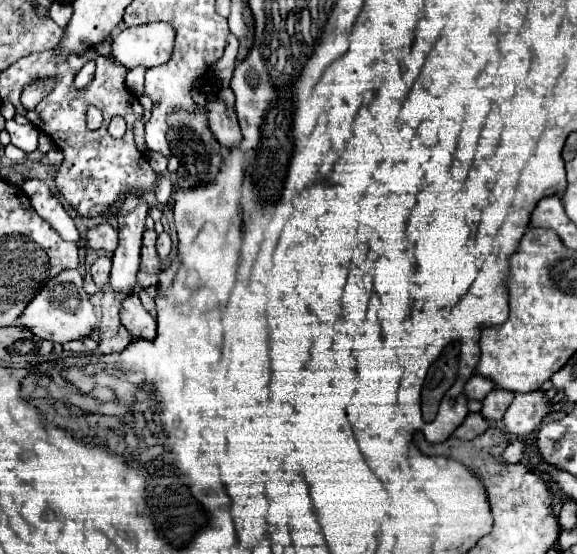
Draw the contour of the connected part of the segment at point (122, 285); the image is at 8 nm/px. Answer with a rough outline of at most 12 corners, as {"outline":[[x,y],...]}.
{"outline":[[126,194],[118,212],[118,248],[110,286],[134,294],[148,202]]}

